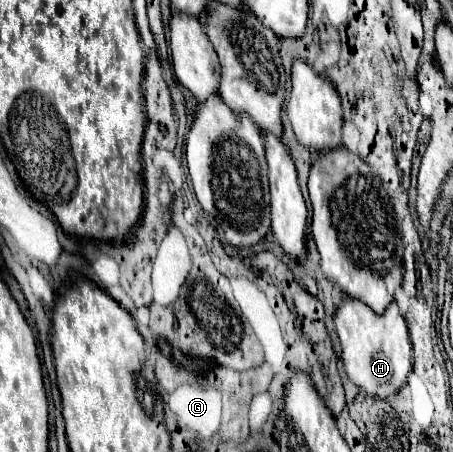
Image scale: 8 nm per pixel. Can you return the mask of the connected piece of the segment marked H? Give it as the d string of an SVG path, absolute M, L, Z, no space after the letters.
M345 295L333 315L333 323L343 349L341 359L345 373L357 387L369 395L385 399L407 381L411 369L411 339L395 301L383 315L377 315L369 305L363 305L363 301L355 301Z

